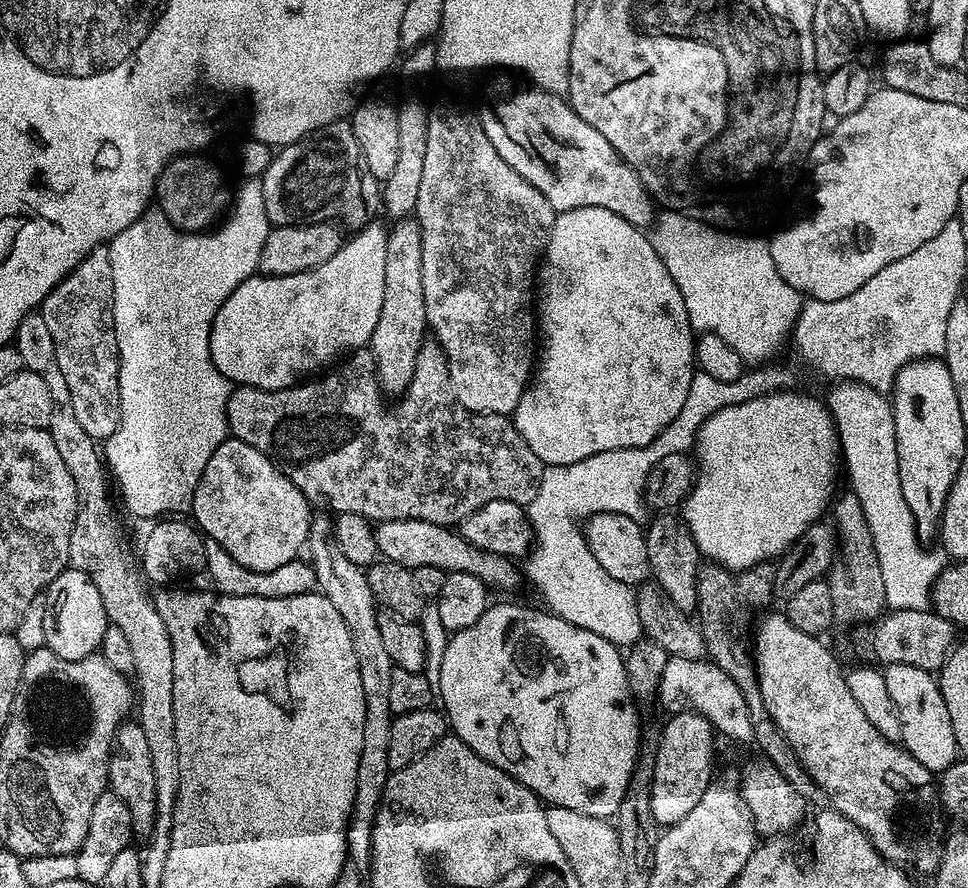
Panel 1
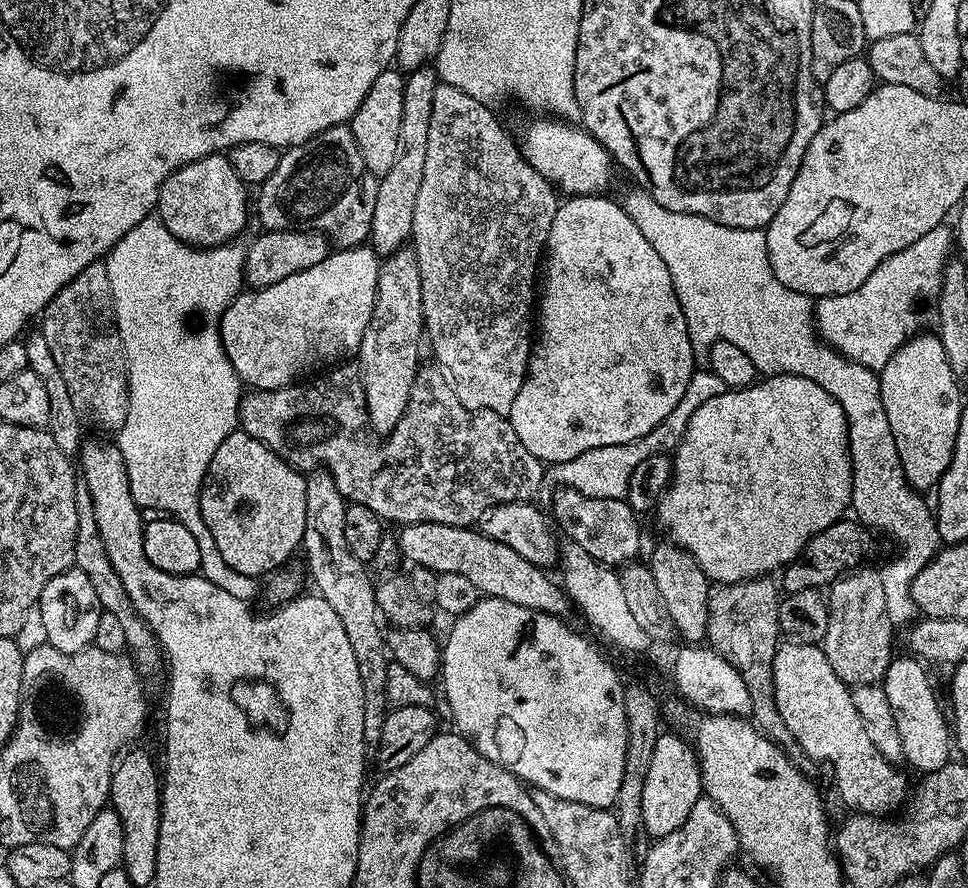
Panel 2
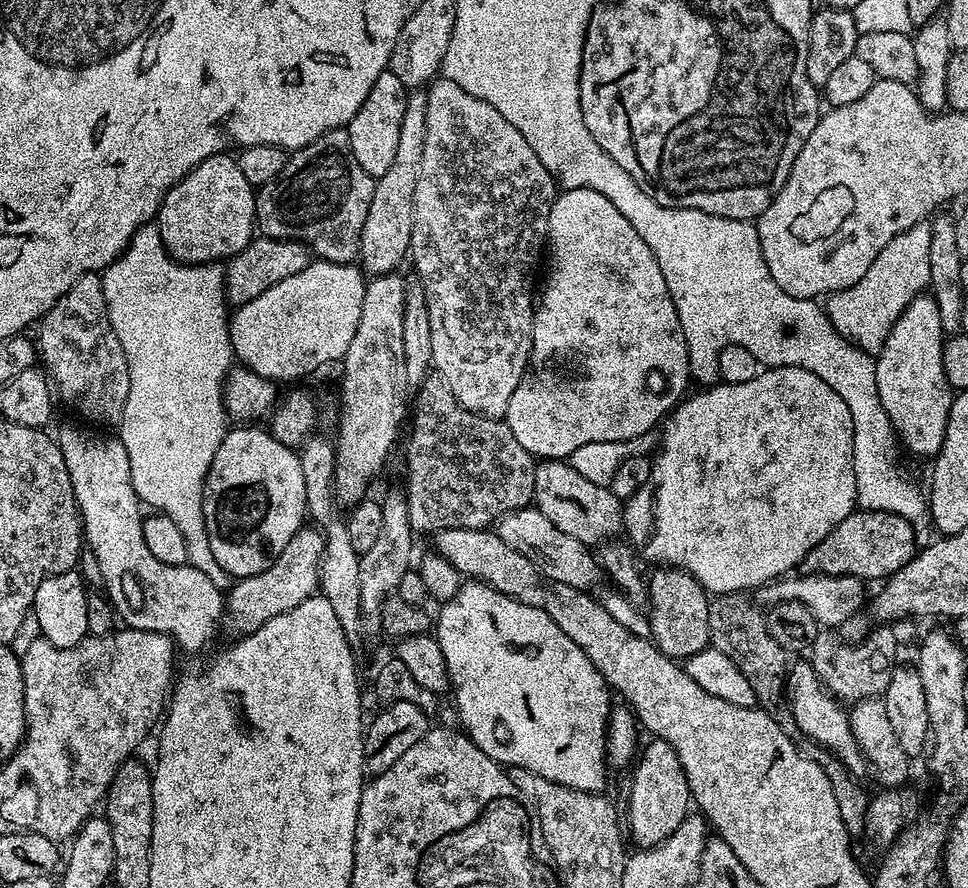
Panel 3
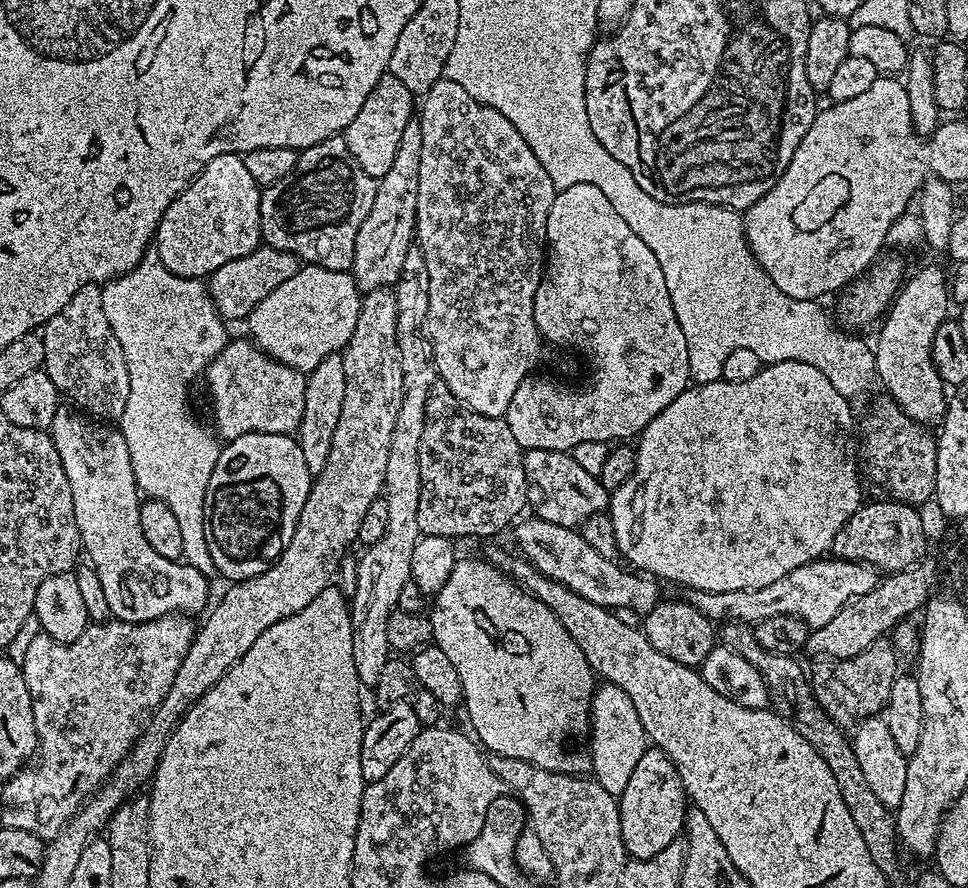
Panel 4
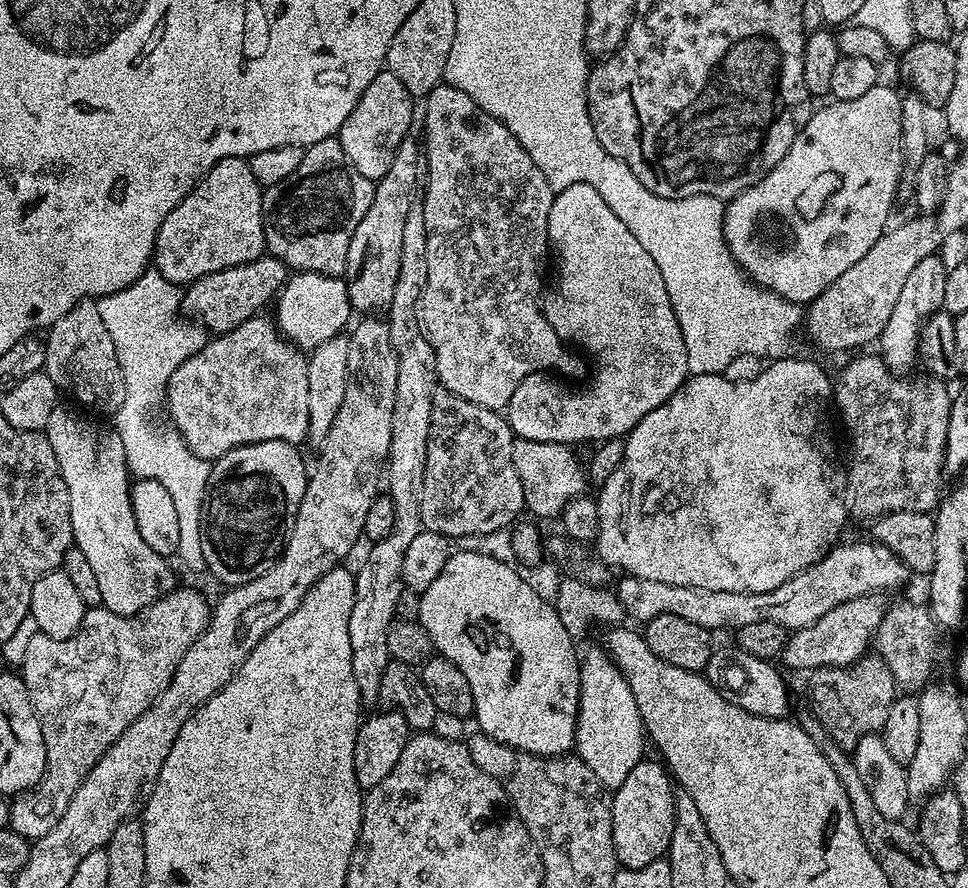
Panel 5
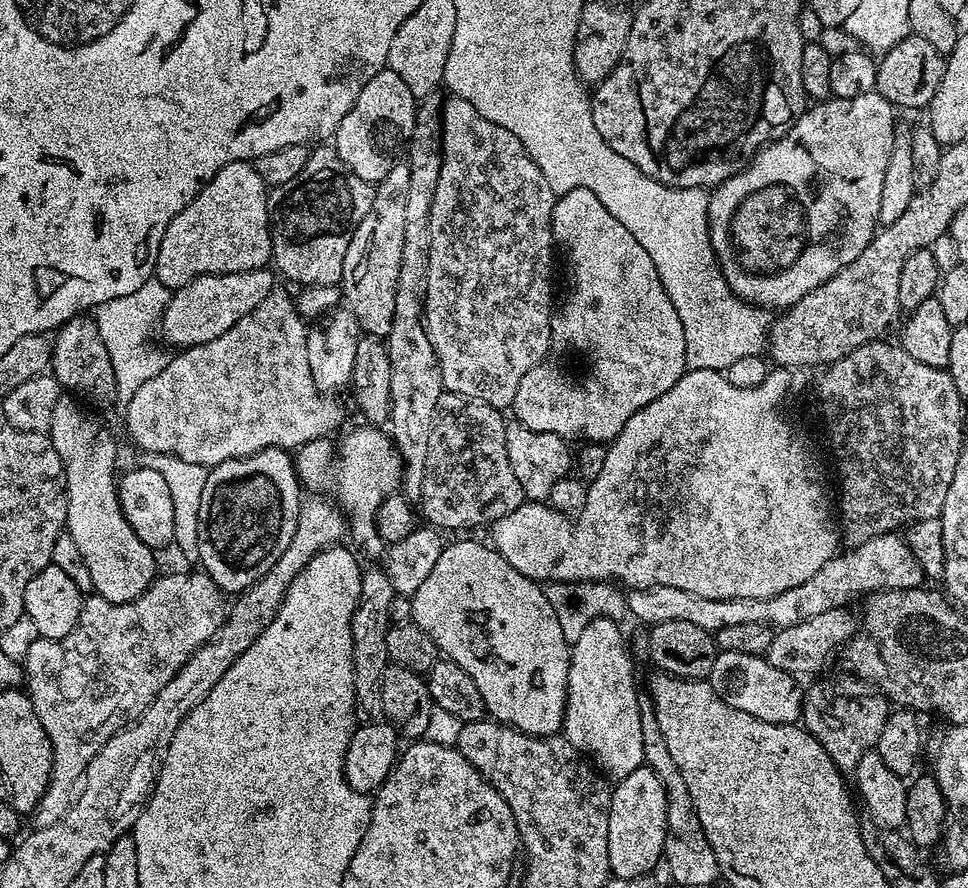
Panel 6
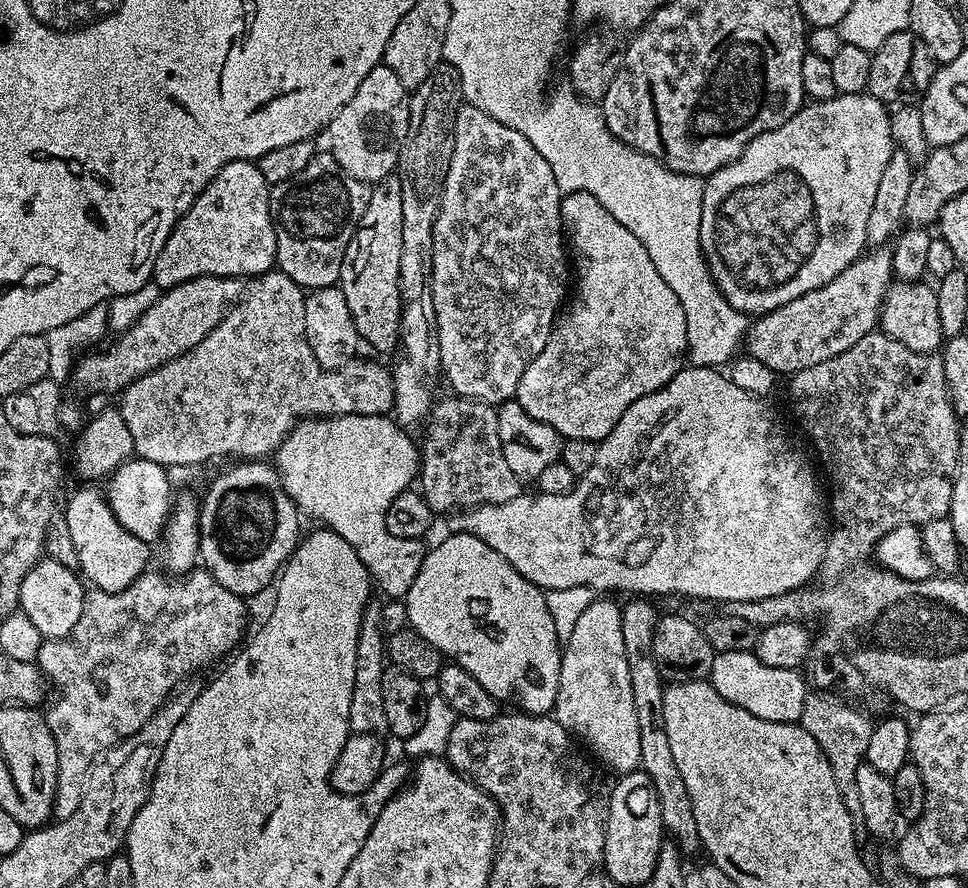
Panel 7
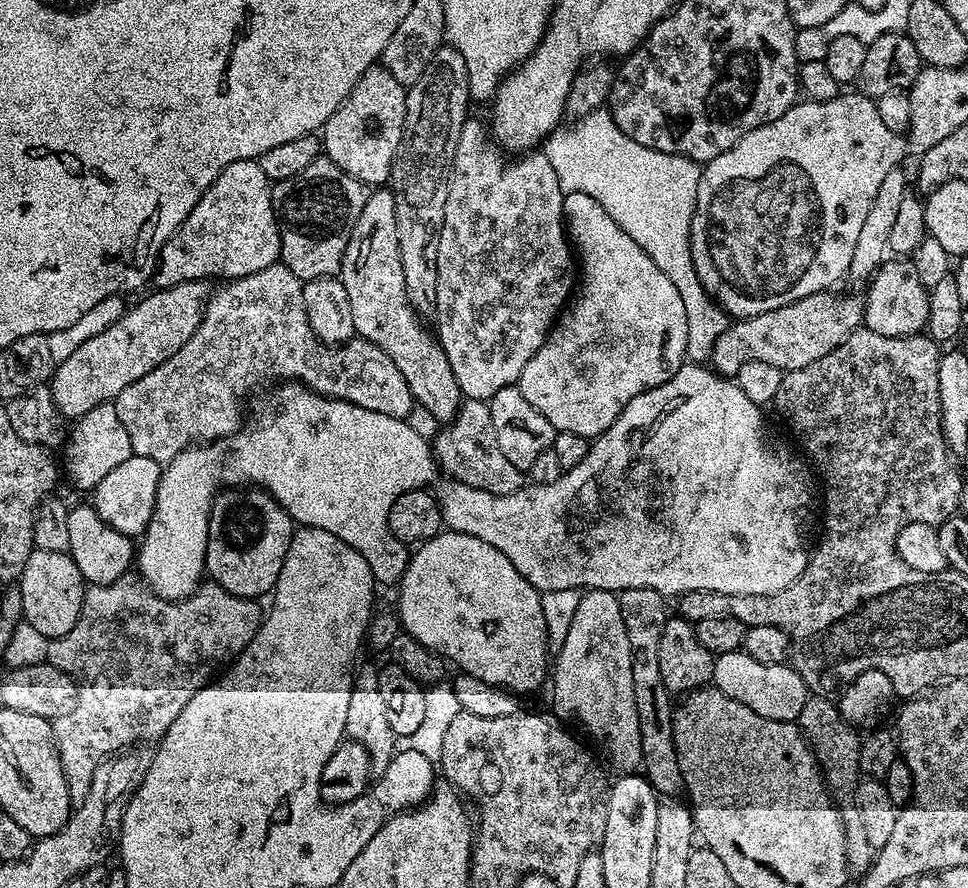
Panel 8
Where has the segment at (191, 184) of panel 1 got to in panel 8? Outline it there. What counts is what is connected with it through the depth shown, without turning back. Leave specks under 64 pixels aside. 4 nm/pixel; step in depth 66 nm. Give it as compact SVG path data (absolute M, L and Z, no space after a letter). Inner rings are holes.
M256 160L230 162L230 166L226 166L222 174L218 174L218 178L214 178L194 210L190 210L178 230L162 246L156 261L155 287L173 288L187 280L212 282L215 276L220 282L227 282L237 280L240 276L249 276L258 270L266 270L266 266L277 263L280 260L282 224L278 219L278 208L274 200L272 204L272 188L273 185Z

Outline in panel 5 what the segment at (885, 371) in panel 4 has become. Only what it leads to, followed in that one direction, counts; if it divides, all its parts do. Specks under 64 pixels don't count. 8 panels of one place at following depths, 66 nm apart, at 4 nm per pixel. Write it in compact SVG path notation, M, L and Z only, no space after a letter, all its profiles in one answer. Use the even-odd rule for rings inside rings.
M931 255L922 258L917 266L914 266L913 273L906 278L905 285L902 286L901 296L898 297L897 305L891 314L889 324L888 339L890 342L882 355L889 369L897 374L907 373L913 364L917 363L919 357L919 342L921 330L924 323L933 315L941 311L944 305L944 288L946 286L946 274L948 268L943 266L940 256Z

